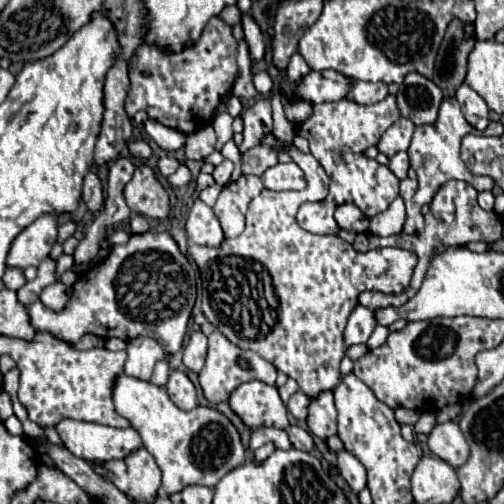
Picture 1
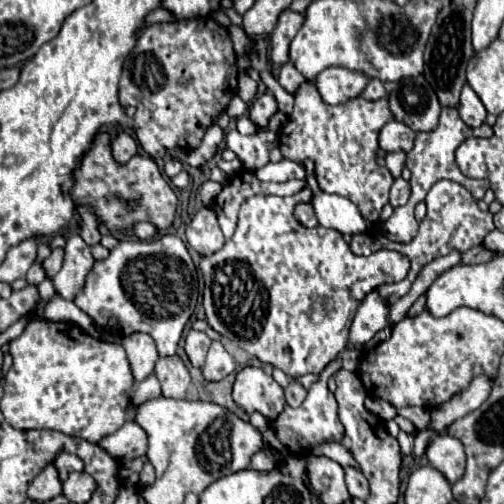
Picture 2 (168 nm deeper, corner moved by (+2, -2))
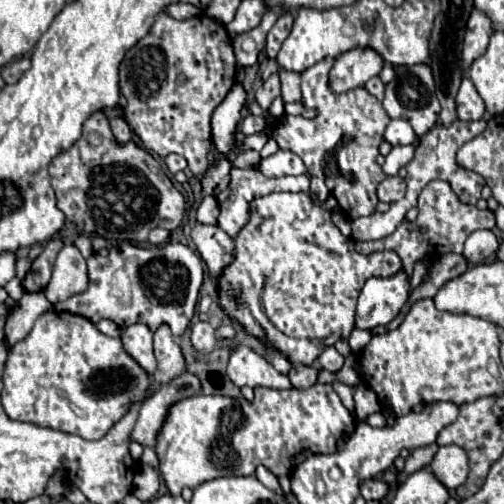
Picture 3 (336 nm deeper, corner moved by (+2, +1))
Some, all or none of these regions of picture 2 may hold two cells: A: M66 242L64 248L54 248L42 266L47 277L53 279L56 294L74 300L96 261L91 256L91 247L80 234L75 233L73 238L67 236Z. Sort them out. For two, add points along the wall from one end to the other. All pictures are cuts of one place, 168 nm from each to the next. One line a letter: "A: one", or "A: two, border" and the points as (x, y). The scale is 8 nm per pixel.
A: two, border (64, 248), (61, 267), (52, 278)

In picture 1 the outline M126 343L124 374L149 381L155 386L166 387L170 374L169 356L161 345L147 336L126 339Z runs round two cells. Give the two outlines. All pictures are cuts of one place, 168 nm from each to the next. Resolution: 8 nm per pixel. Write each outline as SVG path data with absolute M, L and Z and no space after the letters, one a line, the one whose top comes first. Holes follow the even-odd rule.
M139 336L126 339L127 362L124 364L124 374L148 381L153 375L154 367L159 361L169 360L168 354L154 338Z
M169 360L159 361L154 367L153 375L148 381L151 384L155 384L155 386L166 387L169 374L170 374Z

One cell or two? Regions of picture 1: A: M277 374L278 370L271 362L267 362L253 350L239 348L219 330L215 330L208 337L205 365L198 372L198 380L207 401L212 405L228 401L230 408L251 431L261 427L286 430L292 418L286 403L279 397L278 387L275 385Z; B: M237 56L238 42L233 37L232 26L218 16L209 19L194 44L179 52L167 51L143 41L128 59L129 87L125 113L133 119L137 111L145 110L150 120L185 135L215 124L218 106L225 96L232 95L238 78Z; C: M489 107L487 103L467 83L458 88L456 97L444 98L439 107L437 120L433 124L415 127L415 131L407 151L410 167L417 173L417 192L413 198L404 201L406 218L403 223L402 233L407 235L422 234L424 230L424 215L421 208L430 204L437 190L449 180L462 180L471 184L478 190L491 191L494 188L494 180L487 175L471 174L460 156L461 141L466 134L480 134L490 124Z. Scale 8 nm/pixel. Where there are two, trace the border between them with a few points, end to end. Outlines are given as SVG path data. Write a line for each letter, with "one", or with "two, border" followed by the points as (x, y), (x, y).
A: two, border (274, 385), (260, 379), (249, 379), (243, 381), (230, 394), (227, 398), (228, 400)
B: one
C: two, border (456, 97), (455, 99), (460, 106), (464, 118), (478, 132)

